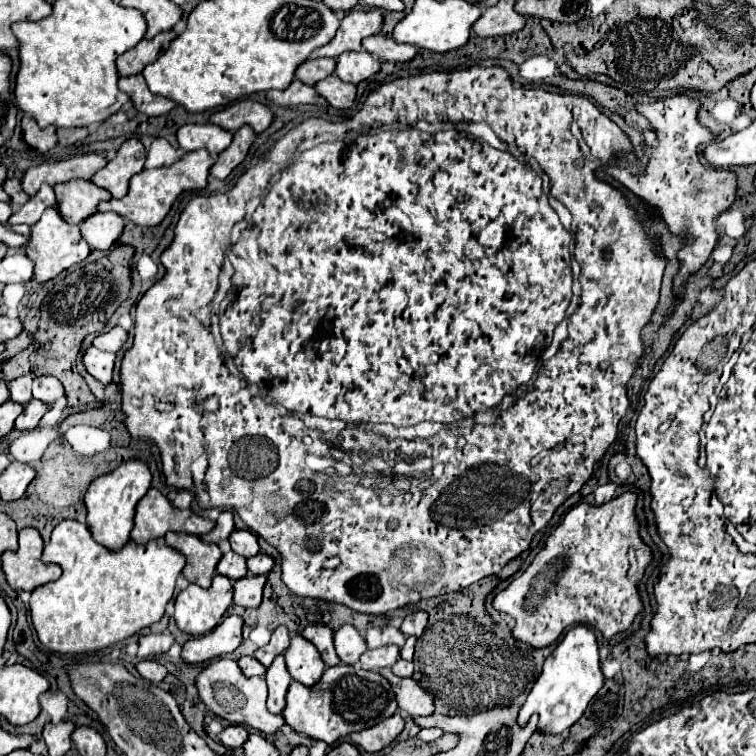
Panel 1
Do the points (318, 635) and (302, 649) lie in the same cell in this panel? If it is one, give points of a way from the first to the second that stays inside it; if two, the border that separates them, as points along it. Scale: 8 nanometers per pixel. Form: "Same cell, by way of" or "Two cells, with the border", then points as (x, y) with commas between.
Two cells, with the border (300, 634), (301, 637), (308, 639), (317, 647), (321, 654), (321, 659), (327, 667)

